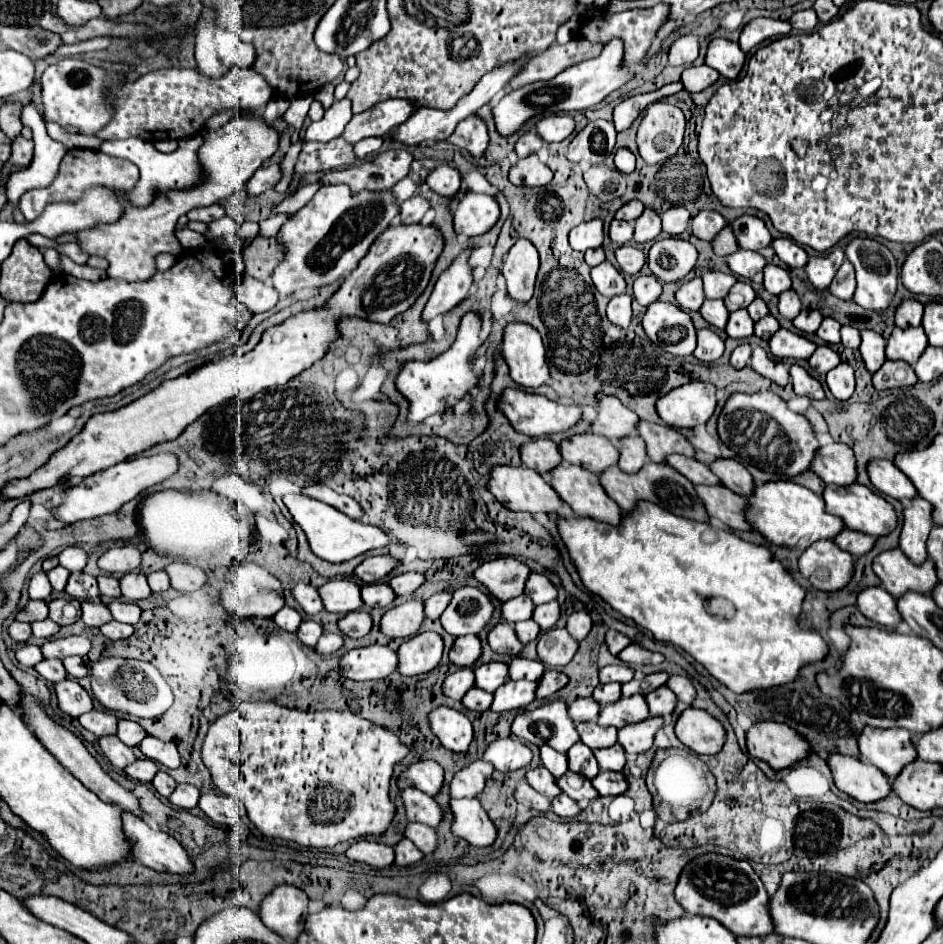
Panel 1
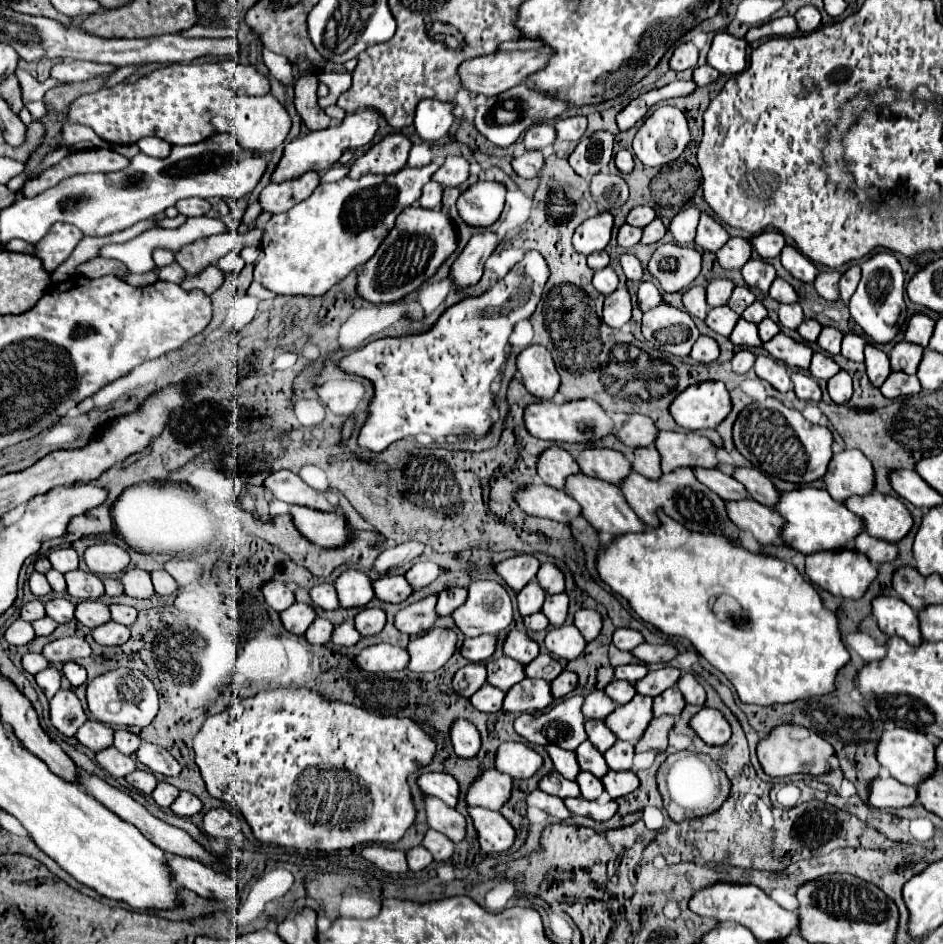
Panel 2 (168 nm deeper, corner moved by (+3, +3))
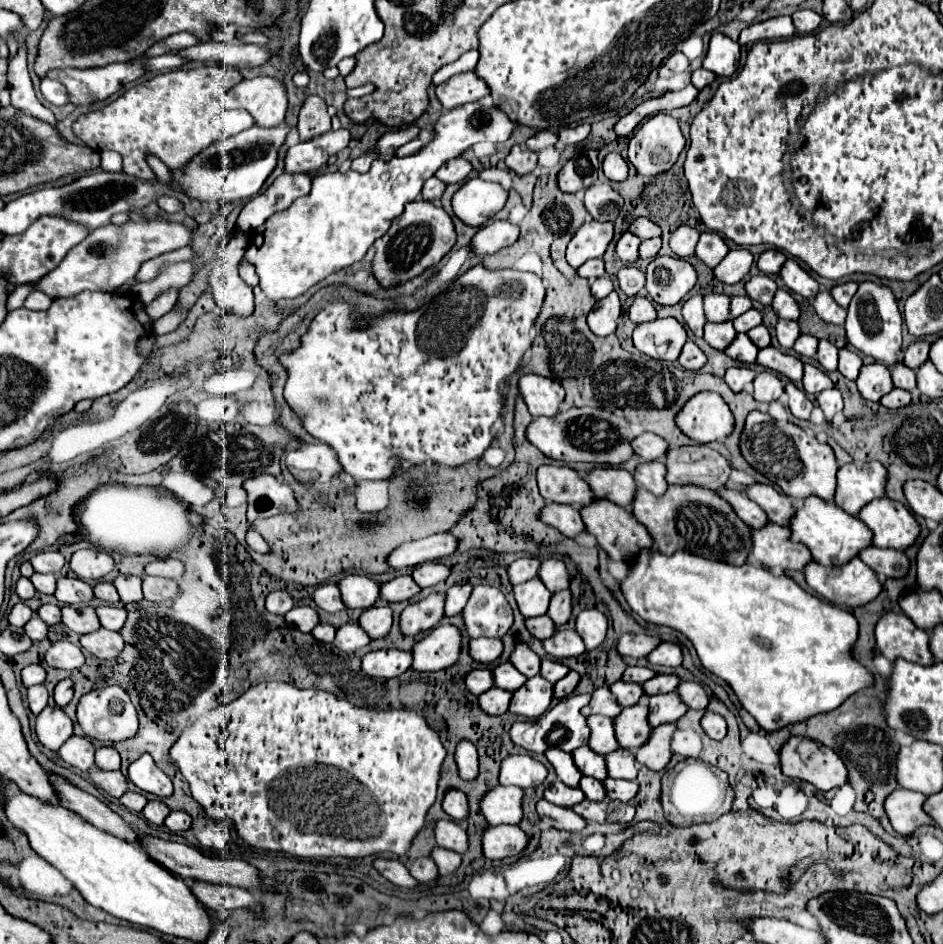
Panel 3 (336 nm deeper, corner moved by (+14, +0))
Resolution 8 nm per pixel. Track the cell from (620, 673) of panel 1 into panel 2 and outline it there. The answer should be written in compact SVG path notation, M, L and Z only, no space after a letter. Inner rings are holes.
M627 664L627 666L617 666L615 668L615 678L635 682L635 680L641 680L647 672L649 670L647 670L645 664Z

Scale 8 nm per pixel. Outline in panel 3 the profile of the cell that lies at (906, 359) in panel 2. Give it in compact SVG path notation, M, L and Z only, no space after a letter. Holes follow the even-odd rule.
M900 363L900 367L896 367L896 371L892 371L892 379L894 379L894 387L898 387L898 389L906 389L910 393L916 389L916 373L908 371L908 367L904 367L904 363Z

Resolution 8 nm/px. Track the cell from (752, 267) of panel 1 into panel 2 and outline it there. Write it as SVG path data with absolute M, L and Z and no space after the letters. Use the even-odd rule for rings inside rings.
M751 258L741 268L741 274L751 288L759 288L761 292L767 292L771 286L771 280L775 278L775 268L763 258L759 258L759 260Z

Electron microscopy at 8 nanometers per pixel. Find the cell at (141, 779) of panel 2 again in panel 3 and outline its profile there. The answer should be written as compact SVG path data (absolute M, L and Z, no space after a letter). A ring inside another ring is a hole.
M128 791L126 795L122 795L122 797L120 797L120 803L122 803L126 809L130 809L130 811L140 813L140 811L144 809L144 805L146 805L146 797L144 797L142 793Z

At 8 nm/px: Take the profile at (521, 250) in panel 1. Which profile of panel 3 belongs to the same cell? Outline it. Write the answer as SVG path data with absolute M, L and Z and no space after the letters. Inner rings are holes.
M476 265L468 269L462 277L458 277L452 285L448 285L440 295L436 295L430 303L422 305L416 311L386 311L376 317L358 317L356 307L348 301L334 301L320 311L314 321L310 323L308 331L300 337L300 347L294 351L288 351L278 357L280 365L286 369L288 379L284 385L284 399L290 405L290 409L300 417L302 427L314 437L320 439L322 443L330 445L342 465L342 471L352 475L356 483L364 479L392 479L402 467L402 463L414 465L424 465L428 459L432 463L442 463L448 467L460 467L472 461L478 461L484 451L492 445L494 435L492 435L492 425L502 413L504 405L504 395L500 393L500 385L508 385L508 379L518 371L524 353L532 345L530 329L534 325L534 319L538 317L540 309L544 303L544 285L542 279L534 273L522 273L516 269L500 269L500 271L488 271L484 265ZM390 459L396 459L398 463L392 467L388 465Z

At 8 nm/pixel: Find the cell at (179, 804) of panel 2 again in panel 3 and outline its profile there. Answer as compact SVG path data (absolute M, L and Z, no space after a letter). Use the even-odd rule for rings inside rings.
M172 811L172 813L168 815L168 819L166 819L164 825L166 825L172 833L182 833L182 831L190 829L192 819L190 819L190 815L184 813L184 811Z

